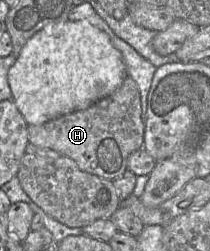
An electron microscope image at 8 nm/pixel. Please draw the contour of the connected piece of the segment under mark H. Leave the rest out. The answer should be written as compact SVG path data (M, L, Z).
M127 75L119 89L87 109L59 116L42 125L29 125L28 140L35 146L71 158L81 171L115 180L127 170L131 153L143 148L144 129L140 91Z

